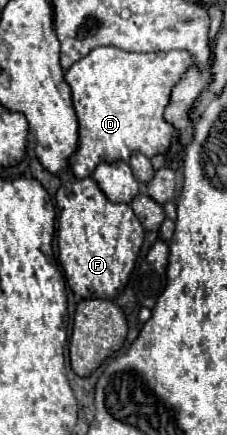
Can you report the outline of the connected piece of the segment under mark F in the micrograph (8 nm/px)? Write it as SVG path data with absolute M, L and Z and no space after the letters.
M92 178L84 180L68 180L60 186L56 194L58 210L60 210L60 220L58 220L58 258L60 266L64 270L66 282L70 290L78 298L118 298L128 284L128 278L134 270L142 240L144 240L144 228L134 216L130 204L114 204L110 202L104 192L98 188L98 184Z

